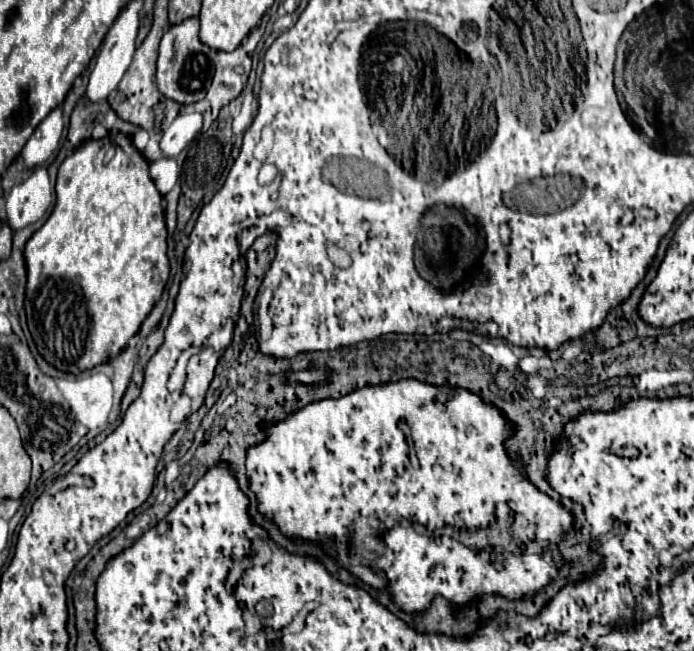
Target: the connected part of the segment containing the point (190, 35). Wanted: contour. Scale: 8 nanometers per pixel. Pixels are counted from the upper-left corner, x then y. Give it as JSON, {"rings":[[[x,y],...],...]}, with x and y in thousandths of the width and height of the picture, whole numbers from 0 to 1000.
{"rings":[[[272,28],[241,46],[229,71],[226,92],[226,135],[229,141],[258,160],[278,160],[295,151],[307,120],[307,86],[313,80],[287,61],[287,31]]]}

